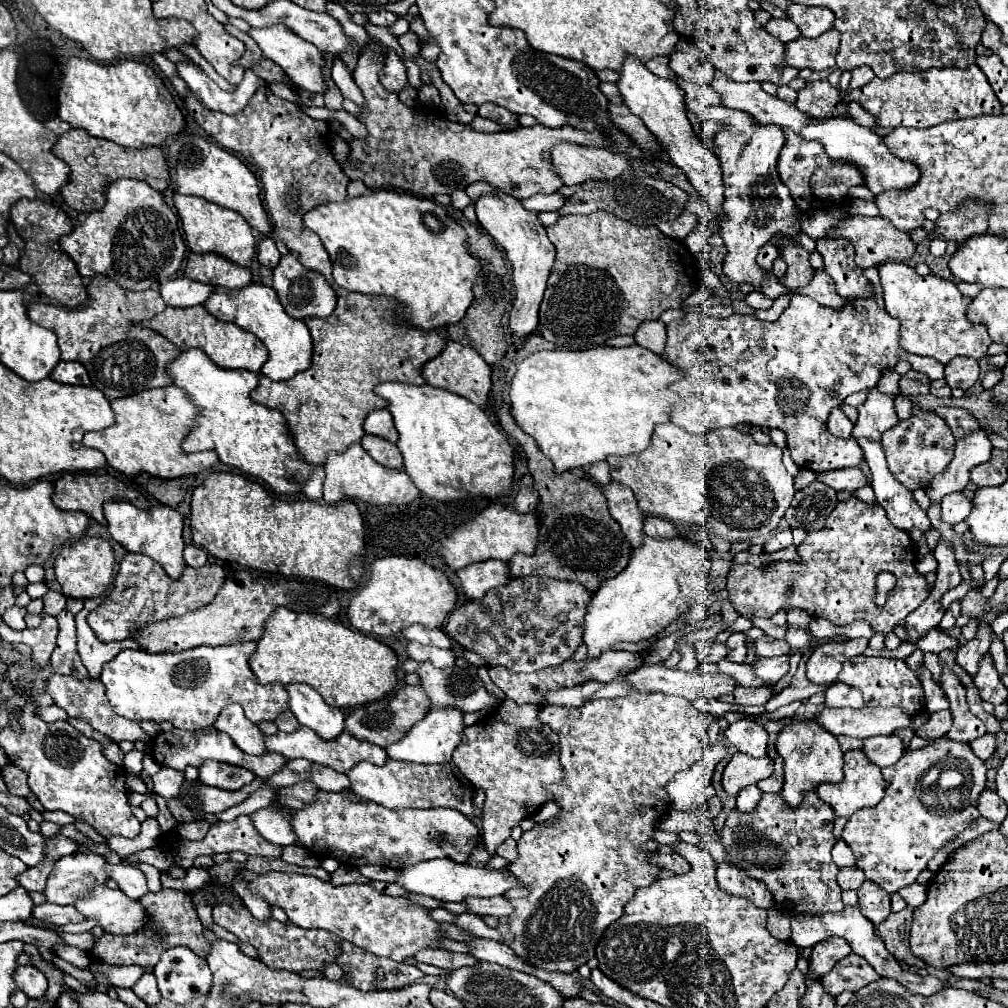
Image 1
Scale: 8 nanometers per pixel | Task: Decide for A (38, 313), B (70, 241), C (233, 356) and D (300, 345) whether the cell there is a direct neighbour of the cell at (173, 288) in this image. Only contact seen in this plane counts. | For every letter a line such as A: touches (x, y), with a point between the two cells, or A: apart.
A: touches (161, 296)
B: touches (165, 278)
C: touches (184, 307)
D: touches (208, 295)

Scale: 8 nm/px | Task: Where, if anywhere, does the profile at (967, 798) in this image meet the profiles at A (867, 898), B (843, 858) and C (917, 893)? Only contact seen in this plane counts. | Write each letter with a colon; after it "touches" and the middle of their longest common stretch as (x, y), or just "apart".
A: touches (878, 886)
B: touches (850, 849)
C: touches (906, 886)

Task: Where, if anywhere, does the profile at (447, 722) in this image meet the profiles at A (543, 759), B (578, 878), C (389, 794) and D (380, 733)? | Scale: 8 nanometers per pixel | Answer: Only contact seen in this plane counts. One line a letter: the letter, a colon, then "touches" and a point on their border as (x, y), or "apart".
A: touches (459, 744)
B: apart
C: touches (418, 763)
D: touches (408, 731)

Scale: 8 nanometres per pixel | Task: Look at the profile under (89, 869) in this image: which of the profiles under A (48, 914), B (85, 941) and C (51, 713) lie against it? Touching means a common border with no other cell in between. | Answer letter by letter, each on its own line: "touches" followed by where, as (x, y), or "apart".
A: touches (58, 904)
B: apart
C: apart

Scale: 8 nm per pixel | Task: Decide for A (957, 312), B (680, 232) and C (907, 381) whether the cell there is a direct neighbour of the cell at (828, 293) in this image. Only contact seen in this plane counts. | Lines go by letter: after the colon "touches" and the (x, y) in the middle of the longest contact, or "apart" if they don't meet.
A: apart
B: apart
C: apart

